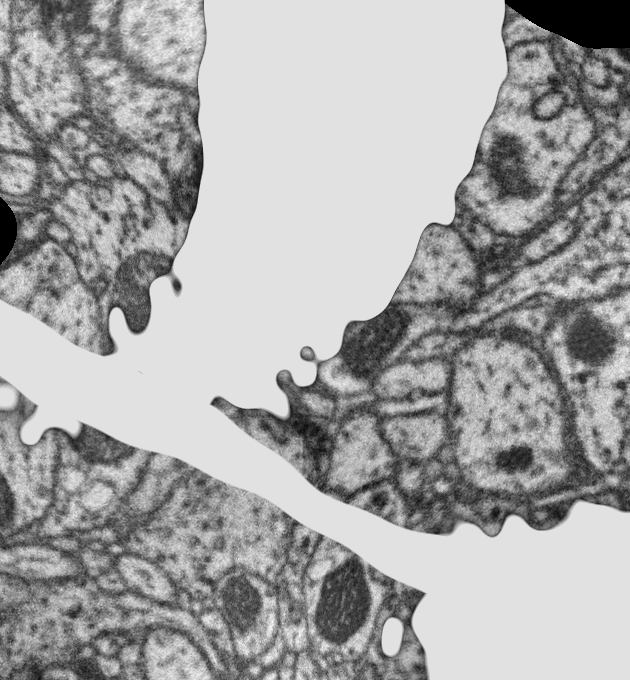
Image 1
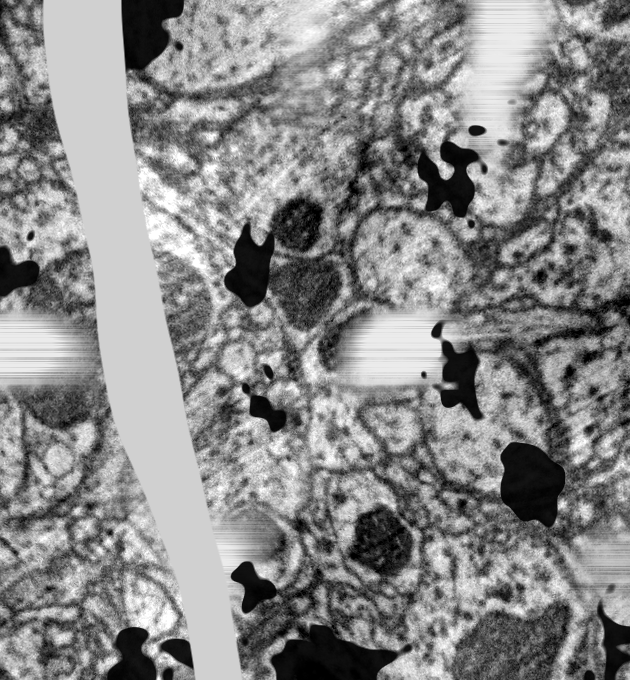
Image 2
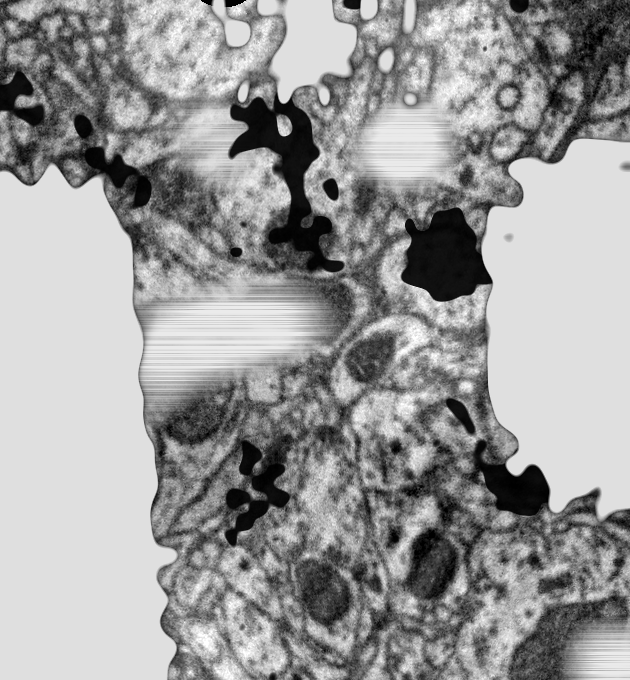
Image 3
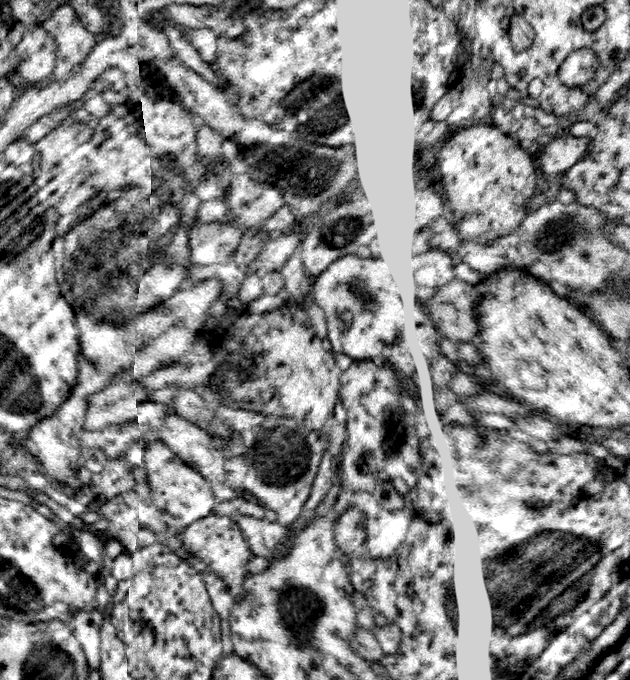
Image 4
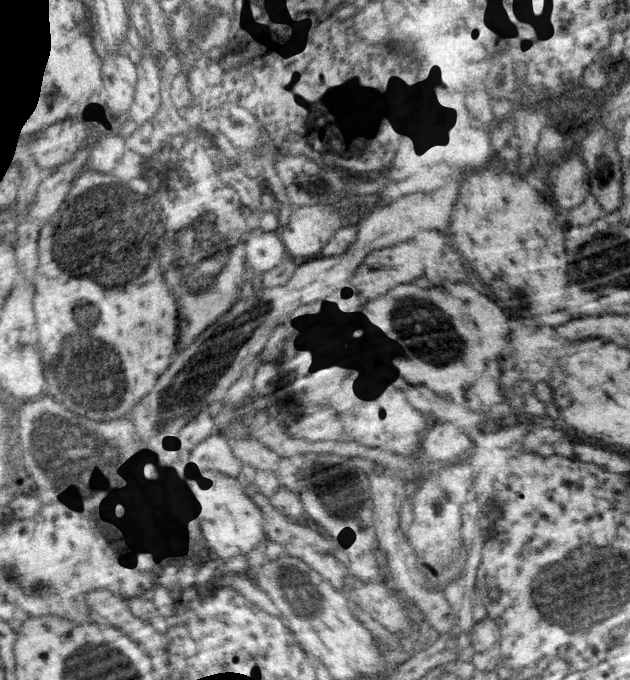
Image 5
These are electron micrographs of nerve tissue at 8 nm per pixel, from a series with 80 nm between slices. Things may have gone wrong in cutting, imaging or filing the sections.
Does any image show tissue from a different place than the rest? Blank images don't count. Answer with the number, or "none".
none

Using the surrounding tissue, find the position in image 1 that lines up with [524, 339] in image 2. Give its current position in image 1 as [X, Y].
[543, 334]

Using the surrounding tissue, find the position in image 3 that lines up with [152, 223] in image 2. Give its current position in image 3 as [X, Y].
[155, 261]

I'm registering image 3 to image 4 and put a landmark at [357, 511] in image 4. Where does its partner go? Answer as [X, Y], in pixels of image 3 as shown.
[409, 643]

